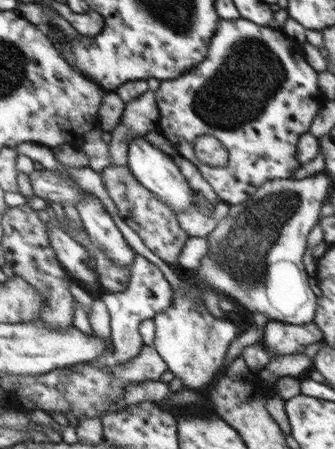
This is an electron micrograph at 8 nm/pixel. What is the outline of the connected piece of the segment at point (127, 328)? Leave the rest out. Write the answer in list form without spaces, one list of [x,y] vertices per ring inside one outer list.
[[[135,252],[130,269],[131,277],[126,290],[114,293],[107,292],[101,297],[107,306],[111,319],[111,340],[113,343],[111,361],[115,364],[123,364],[123,362],[132,360],[142,350],[143,338],[139,333],[142,321],[154,319],[159,312],[168,310],[173,303],[173,287],[166,281],[157,265]]]

